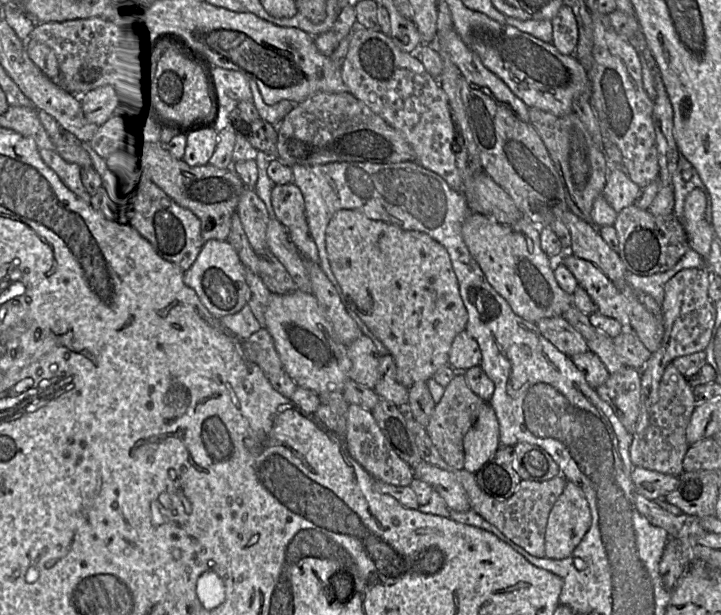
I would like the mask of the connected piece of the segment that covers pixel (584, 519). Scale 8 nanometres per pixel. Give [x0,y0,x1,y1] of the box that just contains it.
[545,481,591,558]

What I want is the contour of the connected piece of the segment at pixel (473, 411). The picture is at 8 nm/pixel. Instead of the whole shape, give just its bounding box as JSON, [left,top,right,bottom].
[425,372,485,470]

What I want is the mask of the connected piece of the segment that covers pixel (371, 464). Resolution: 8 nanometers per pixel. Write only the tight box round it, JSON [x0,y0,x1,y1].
[344,404,414,486]

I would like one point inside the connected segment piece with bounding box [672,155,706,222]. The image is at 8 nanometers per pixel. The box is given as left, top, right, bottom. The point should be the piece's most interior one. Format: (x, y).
(685, 179)

